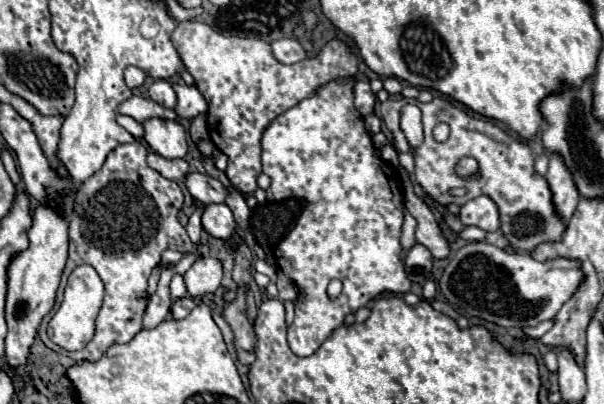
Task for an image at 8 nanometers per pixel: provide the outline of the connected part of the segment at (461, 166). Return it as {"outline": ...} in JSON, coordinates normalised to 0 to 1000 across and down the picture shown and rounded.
{"outline":[[[776,386],[763,391],[757,401],[757,411],[753,411],[753,426],[763,441],[790,441],[790,396],[786,391],[776,391]]]}

